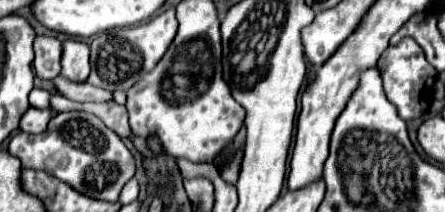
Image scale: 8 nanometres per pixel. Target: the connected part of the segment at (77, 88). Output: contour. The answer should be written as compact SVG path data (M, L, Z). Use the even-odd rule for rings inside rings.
M56 76L52 80L54 88L58 94L66 96L68 100L76 100L76 102L112 102L112 92L110 90L102 90L96 86L86 84L74 84L62 76Z

